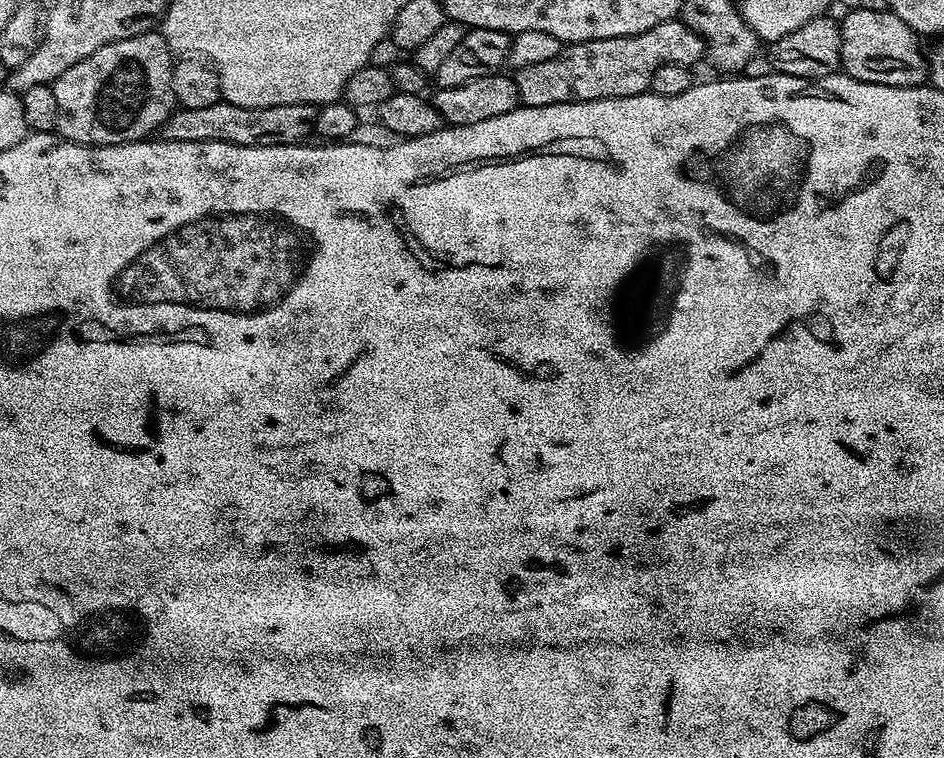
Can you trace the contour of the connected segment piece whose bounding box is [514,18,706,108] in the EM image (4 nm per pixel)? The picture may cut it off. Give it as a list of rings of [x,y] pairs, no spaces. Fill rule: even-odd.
[[[677,18],[662,22],[642,34],[587,40],[581,44],[561,47],[556,58],[515,69],[514,79],[518,86],[518,98],[525,108],[577,104],[641,96],[643,92],[649,91],[650,78],[654,78],[654,70],[658,70],[658,66],[681,64],[692,68],[699,60],[703,61],[705,56],[704,39]]]

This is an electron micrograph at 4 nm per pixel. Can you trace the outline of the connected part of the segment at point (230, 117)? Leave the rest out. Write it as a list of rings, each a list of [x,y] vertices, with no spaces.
[[[221,102],[202,109],[177,107],[170,118],[166,118],[162,129],[163,139],[178,142],[213,140],[230,142],[238,146],[278,146],[299,144],[307,141],[314,132],[316,122],[315,104],[287,104],[286,106],[262,106],[247,108]]]

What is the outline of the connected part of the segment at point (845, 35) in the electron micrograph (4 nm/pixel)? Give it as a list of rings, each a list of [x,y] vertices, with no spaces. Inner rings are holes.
[[[890,10],[845,11],[840,25],[840,67],[843,75],[853,76],[855,80],[898,86],[899,88],[918,88],[928,80],[928,57],[925,49],[920,49],[921,37],[913,28],[906,26]]]

